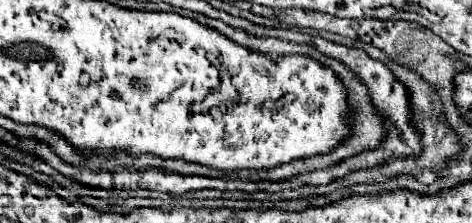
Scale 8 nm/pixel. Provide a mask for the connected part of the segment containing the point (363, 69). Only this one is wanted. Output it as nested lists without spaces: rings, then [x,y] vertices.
[[[296,32],[296,40],[294,38],[286,38],[286,40],[292,40],[298,44],[310,44],[314,46],[318,52],[326,54],[326,56],[332,56],[332,58],[338,58],[342,60],[344,64],[348,64],[360,78],[362,82],[370,88],[372,92],[372,98],[374,98],[374,104],[380,112],[384,112],[386,116],[386,128],[388,128],[388,138],[384,142],[384,146],[380,150],[374,150],[374,152],[366,152],[366,154],[358,154],[354,158],[348,158],[328,170],[318,170],[318,172],[312,172],[312,174],[302,174],[302,176],[296,176],[296,178],[290,178],[290,180],[284,180],[286,188],[300,188],[304,184],[310,184],[310,186],[320,186],[320,184],[330,184],[338,178],[344,178],[348,176],[350,172],[354,170],[360,170],[360,168],[374,168],[374,166],[384,166],[390,162],[390,158],[410,158],[410,156],[418,156],[422,152],[422,132],[414,126],[414,120],[410,120],[408,116],[408,102],[410,102],[410,92],[408,88],[396,80],[396,76],[388,70],[388,66],[384,66],[382,62],[370,58],[364,50],[360,48],[348,48],[348,46],[340,46],[340,44],[334,44],[334,42],[328,42],[324,40],[322,36],[310,36],[306,32]]]

